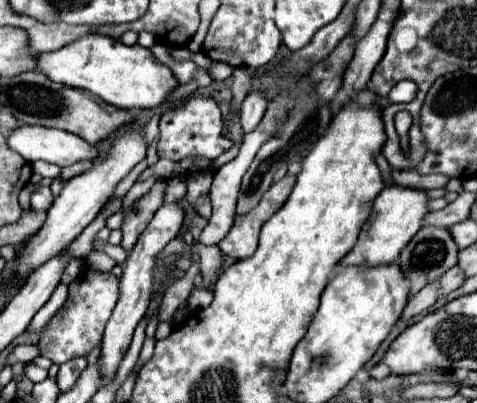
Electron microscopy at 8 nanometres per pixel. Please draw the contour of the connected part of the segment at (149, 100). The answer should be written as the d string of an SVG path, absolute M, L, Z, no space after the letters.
M87 33L57 51L39 53L37 59L35 71L43 73L51 81L91 91L105 103L123 109L153 109L165 101L169 91L177 87L171 69L157 61L149 49L141 45L127 47L119 39L101 33Z

